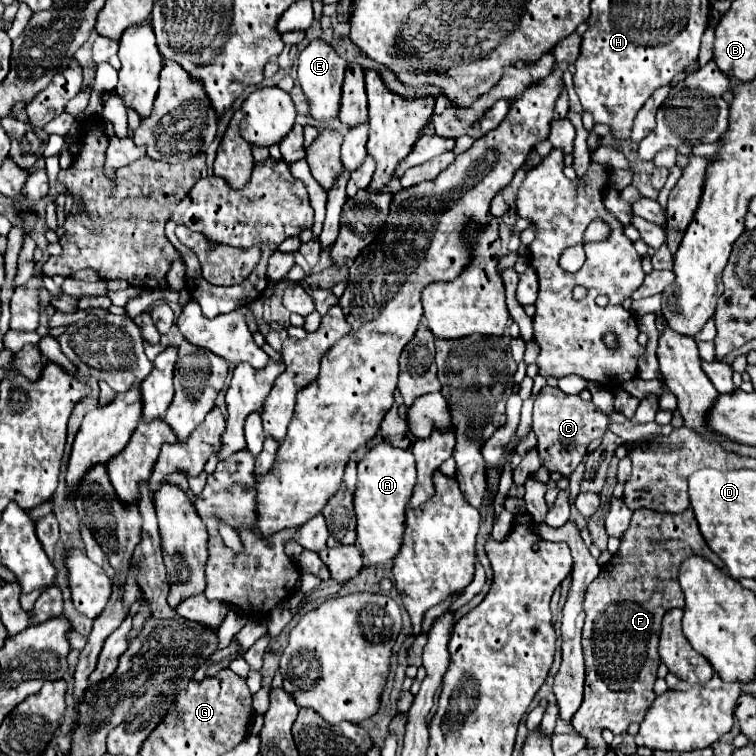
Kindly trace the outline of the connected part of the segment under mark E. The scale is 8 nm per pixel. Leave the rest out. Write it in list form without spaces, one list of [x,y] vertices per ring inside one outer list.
[[[321,37],[309,41],[309,45],[299,53],[299,67],[297,67],[299,69],[299,83],[301,83],[303,91],[305,91],[305,95],[309,97],[311,115],[315,119],[327,121],[327,119],[337,117],[345,67],[347,67],[345,59],[335,51],[335,47],[331,43],[327,43]]]

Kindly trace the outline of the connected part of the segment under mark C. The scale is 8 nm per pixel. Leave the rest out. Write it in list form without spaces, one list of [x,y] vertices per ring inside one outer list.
[[[543,387],[537,393],[533,407],[533,433],[537,435],[537,453],[543,467],[561,475],[571,475],[573,469],[587,457],[589,445],[603,439],[609,419],[595,409],[591,401],[583,401],[579,395],[567,395],[559,387]]]

